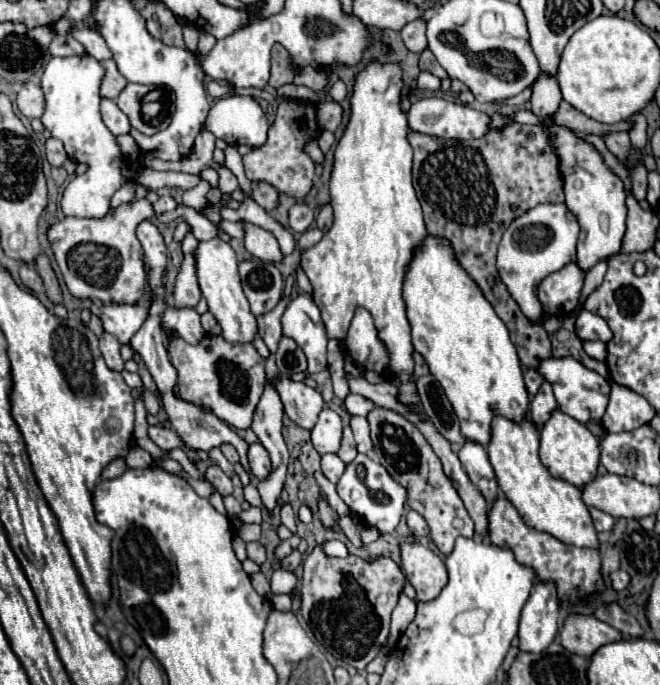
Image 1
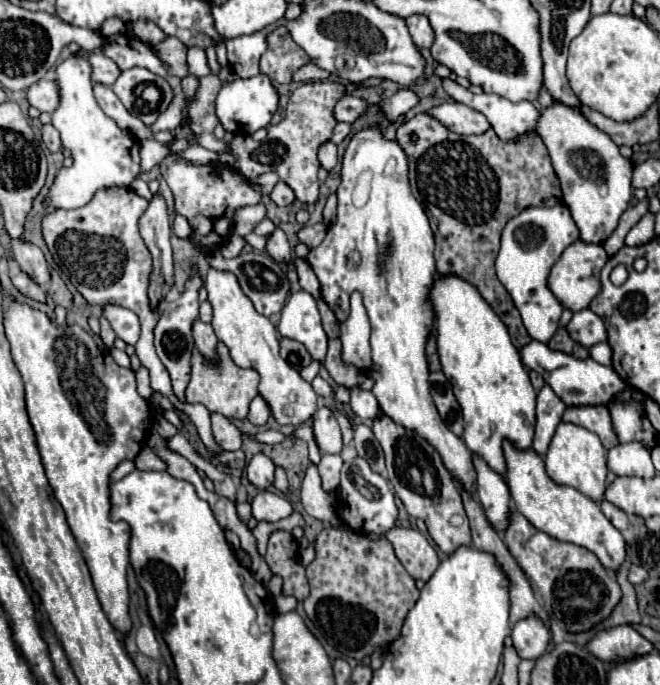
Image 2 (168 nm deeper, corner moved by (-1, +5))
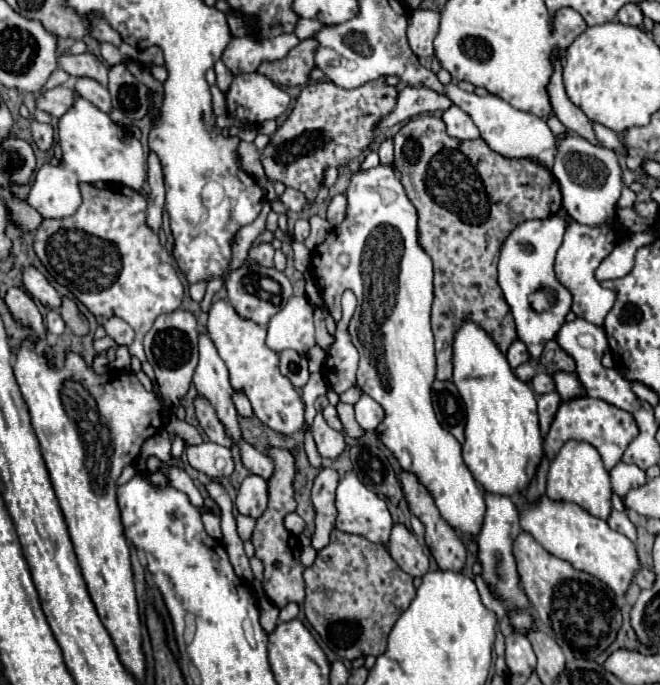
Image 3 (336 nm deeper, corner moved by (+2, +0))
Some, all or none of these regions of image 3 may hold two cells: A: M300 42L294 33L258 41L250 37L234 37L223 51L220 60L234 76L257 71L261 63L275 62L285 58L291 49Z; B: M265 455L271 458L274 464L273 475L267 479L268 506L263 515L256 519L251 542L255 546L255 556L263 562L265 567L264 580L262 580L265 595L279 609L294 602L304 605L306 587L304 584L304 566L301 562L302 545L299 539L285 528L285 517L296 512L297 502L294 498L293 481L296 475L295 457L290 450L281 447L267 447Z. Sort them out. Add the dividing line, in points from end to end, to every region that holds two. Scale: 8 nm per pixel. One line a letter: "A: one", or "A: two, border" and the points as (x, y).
A: one
B: one

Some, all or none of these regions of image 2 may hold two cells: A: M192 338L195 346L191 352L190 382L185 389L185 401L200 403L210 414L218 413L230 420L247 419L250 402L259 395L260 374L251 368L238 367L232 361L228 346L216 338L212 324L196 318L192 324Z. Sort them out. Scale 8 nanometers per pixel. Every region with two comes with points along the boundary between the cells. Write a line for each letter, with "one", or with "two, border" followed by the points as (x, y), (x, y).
A: two, border (219, 342), (215, 346), (213, 359), (208, 359), (194, 346)

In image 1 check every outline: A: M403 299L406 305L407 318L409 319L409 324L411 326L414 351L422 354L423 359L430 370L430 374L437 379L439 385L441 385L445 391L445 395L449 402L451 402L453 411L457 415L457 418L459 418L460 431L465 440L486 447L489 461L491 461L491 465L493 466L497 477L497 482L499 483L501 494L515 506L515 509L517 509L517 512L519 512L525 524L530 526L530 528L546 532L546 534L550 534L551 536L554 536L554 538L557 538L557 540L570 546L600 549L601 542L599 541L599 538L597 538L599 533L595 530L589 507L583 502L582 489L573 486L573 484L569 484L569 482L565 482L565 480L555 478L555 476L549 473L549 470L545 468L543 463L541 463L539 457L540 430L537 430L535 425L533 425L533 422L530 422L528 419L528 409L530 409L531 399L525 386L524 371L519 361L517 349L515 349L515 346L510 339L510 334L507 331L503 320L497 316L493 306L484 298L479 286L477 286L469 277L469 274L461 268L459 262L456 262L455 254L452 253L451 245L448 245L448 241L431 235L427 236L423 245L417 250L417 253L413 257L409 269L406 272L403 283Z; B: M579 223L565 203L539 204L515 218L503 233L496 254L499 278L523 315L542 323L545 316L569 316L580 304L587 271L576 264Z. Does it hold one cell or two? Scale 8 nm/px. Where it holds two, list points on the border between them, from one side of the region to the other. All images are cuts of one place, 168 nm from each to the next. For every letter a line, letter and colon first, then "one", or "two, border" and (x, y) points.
A: two, border (527, 419), (518, 422), (504, 416), (497, 416), (490, 423), (490, 439), (486, 447)
B: two, border (575, 261), (549, 273), (538, 284), (536, 300), (545, 315)

